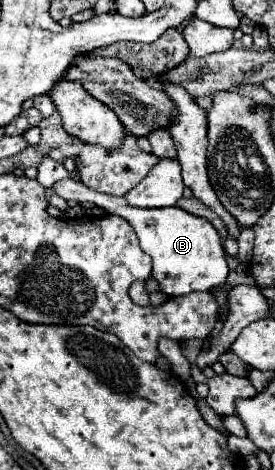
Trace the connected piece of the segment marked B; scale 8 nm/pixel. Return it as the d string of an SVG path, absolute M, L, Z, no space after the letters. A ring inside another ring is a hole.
M61 179L53 185L53 191L63 199L75 199L77 203L93 203L107 213L125 217L141 241L141 249L153 259L153 277L159 281L159 287L169 297L187 295L193 291L209 291L225 283L229 275L227 255L221 243L219 231L203 217L195 217L179 207L161 207L161 209L141 209L129 207L121 197L97 193L73 179Z

